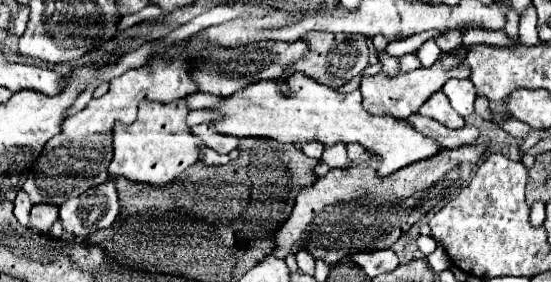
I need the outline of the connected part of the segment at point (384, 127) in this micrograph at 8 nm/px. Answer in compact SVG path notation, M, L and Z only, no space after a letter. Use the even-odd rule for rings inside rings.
M294 73L288 79L284 79L284 83L280 83L280 79L266 79L246 85L230 97L222 97L222 101L212 107L212 111L218 113L212 125L220 129L220 133L230 137L272 137L278 143L294 145L312 139L318 139L324 145L332 145L336 141L356 141L364 145L370 153L382 155L384 161L378 167L378 173L382 175L390 175L402 169L404 165L410 165L424 157L432 157L432 153L440 149L432 139L422 137L402 119L368 113L360 105L358 91L344 95L326 85L316 83L304 73ZM282 85L288 85L288 97L282 93Z

